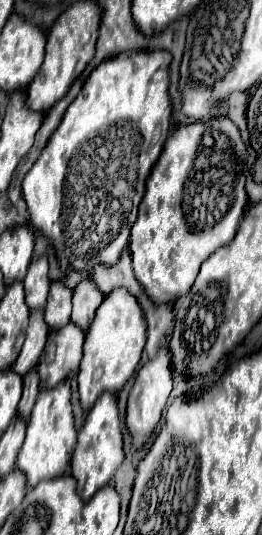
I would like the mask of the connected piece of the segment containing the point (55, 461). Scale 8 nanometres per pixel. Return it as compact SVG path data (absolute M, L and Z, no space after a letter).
M64 380L52 390L40 390L40 396L32 410L26 430L26 440L22 444L16 462L18 470L26 474L28 488L34 488L44 478L62 476L70 464L74 446L76 446L76 428L74 428L74 416L70 406L70 382Z

